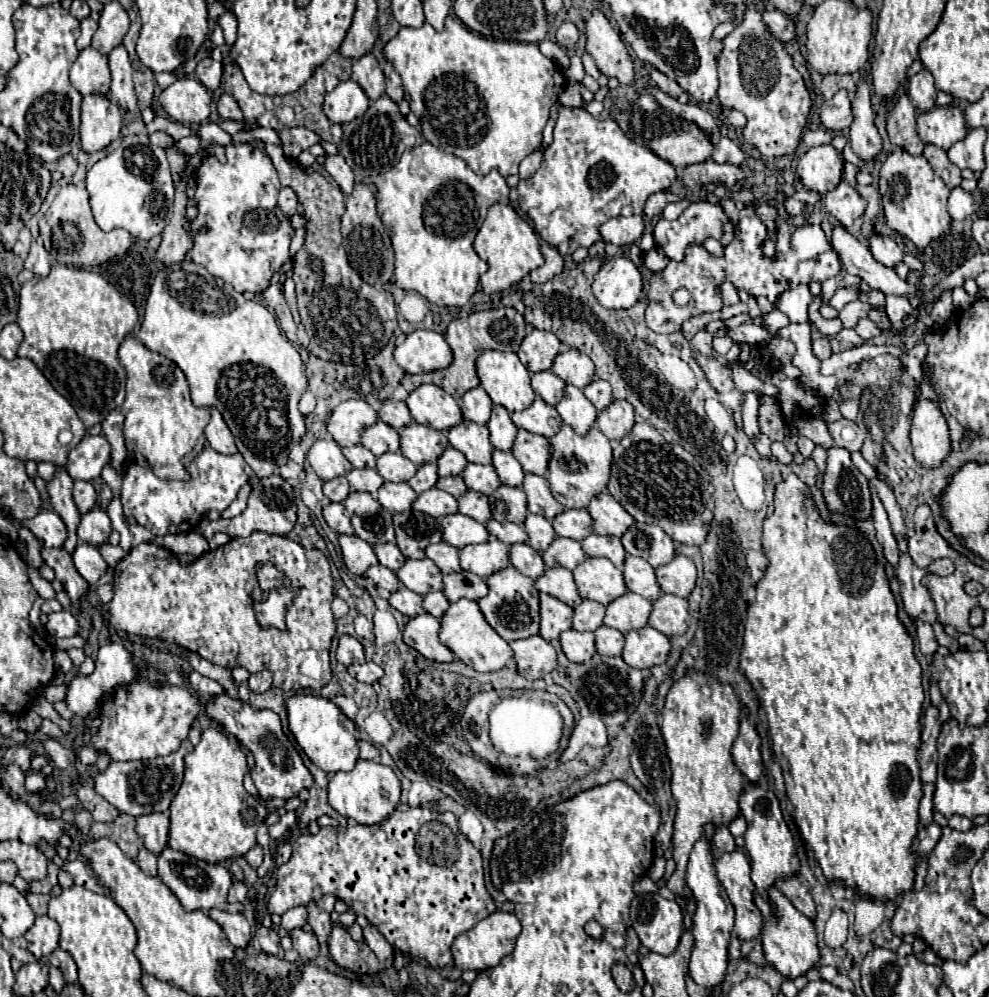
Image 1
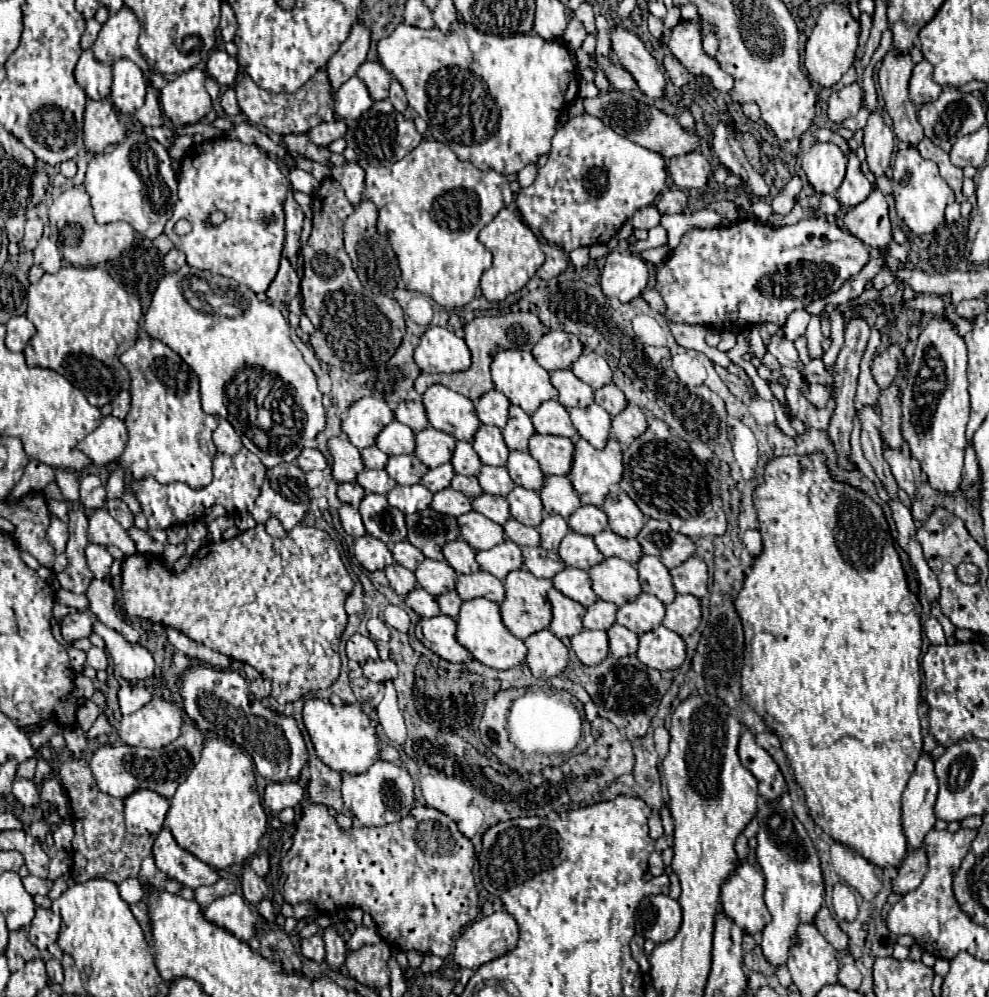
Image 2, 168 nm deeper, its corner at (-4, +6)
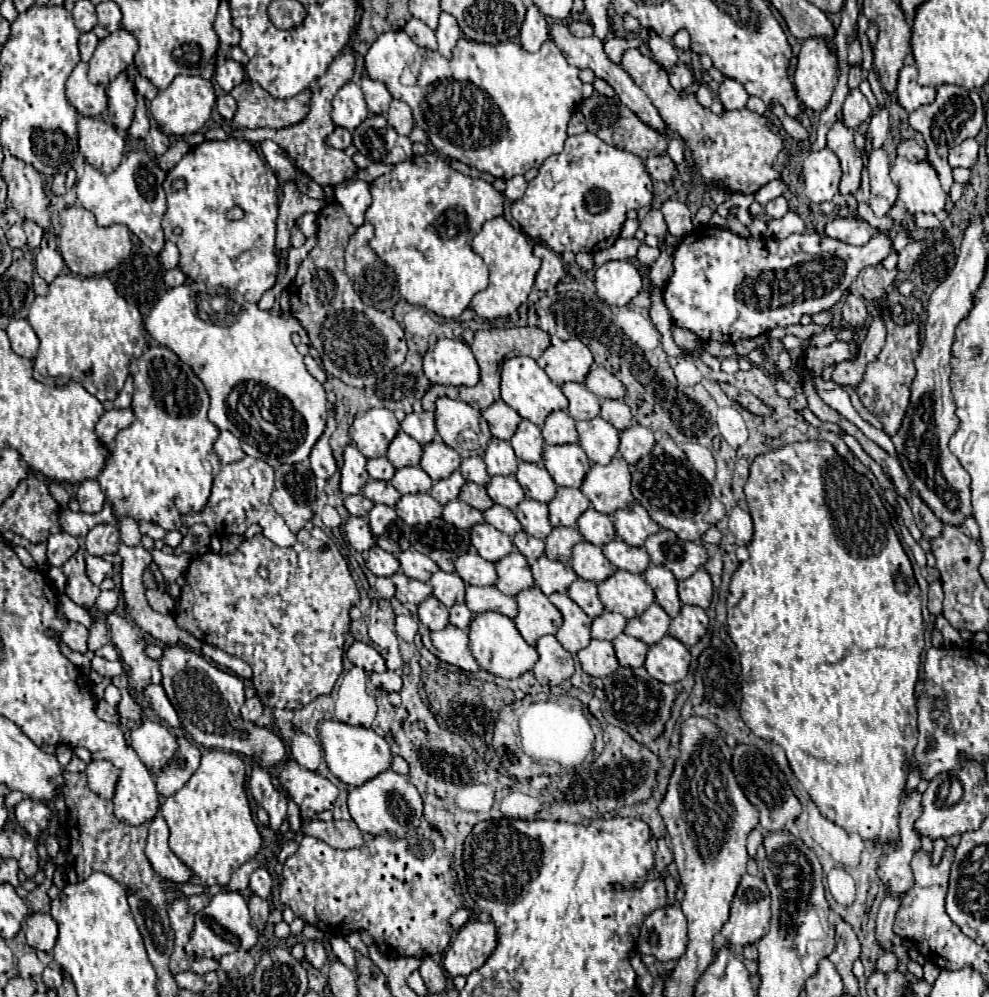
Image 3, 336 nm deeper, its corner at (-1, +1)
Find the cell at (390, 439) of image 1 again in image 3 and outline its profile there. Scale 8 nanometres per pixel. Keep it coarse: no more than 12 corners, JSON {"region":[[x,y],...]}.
{"region":[[402,430],[386,450],[394,468],[416,466],[422,446]]}

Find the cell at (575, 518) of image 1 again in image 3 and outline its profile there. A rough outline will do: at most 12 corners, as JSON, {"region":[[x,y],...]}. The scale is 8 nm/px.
{"region":[[588,508],[578,518],[584,540],[596,546],[616,538],[612,518]]}

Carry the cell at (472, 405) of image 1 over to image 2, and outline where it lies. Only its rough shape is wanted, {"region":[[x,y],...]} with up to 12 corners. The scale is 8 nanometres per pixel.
{"region":[[489,391],[477,401],[485,425],[503,429],[511,401]]}

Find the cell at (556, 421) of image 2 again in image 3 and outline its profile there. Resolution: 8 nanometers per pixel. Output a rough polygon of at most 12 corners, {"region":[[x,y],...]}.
{"region":[[566,410],[546,418],[546,444],[578,442],[574,420]]}

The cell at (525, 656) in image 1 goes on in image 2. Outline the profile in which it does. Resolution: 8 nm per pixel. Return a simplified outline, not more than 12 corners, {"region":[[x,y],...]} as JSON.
{"region":[[549,629],[525,639],[537,679],[561,673],[569,649]]}

